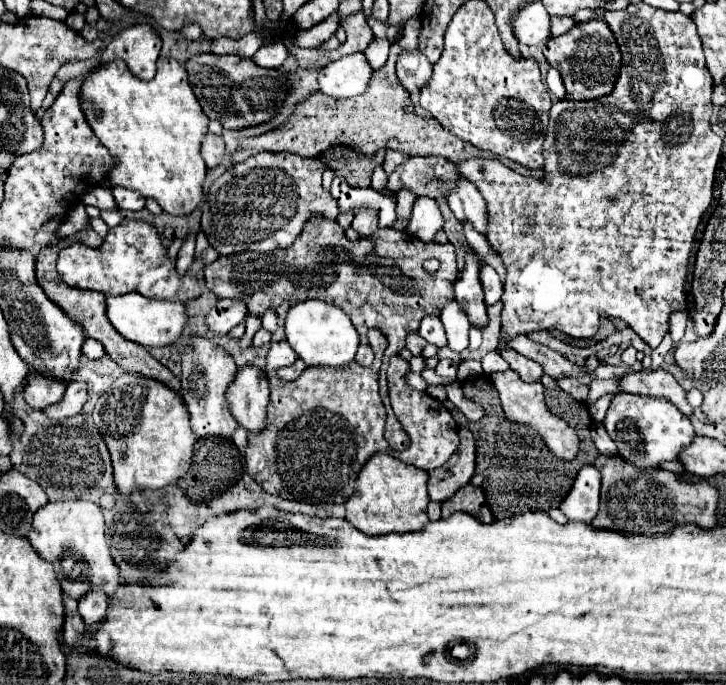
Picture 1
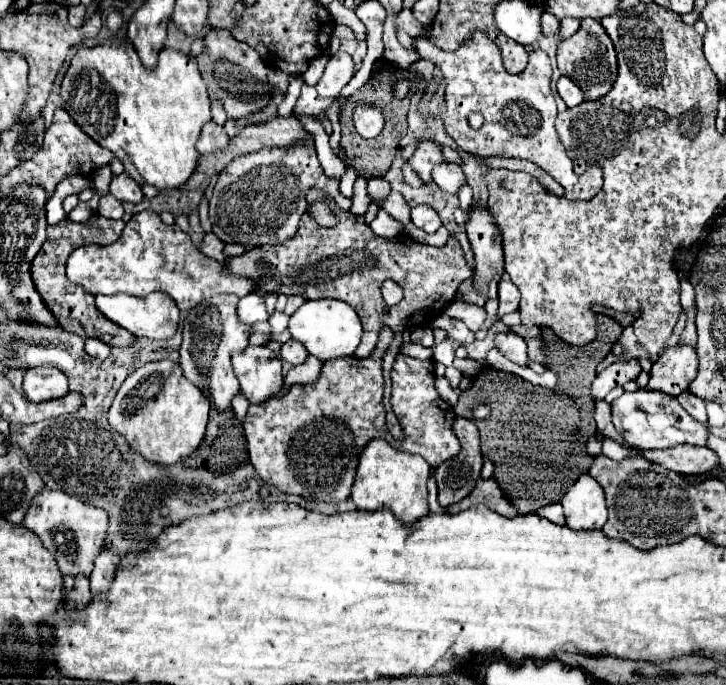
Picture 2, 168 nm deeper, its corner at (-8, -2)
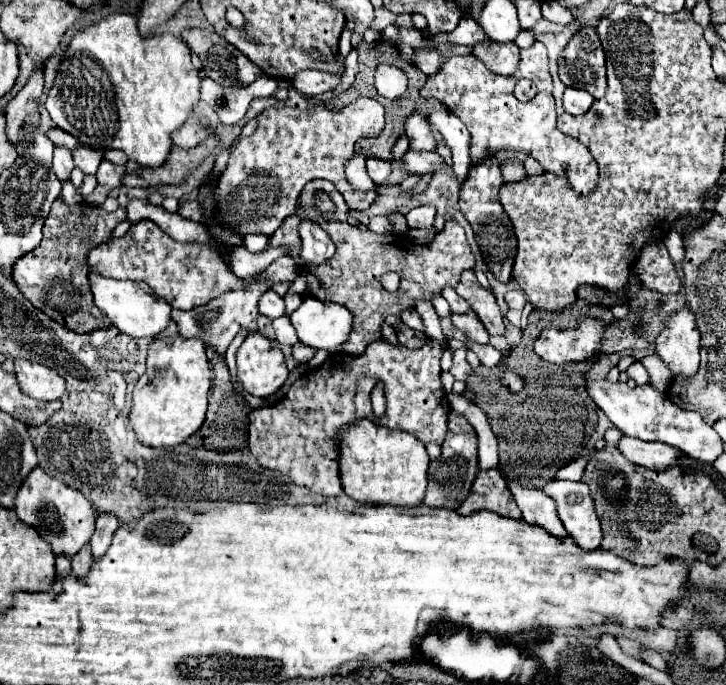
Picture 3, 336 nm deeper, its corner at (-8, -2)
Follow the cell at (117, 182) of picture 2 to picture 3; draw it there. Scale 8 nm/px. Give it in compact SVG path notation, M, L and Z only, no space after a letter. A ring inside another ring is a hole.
M101 160L101 166L97 170L97 194L91 194L85 198L87 204L93 206L101 206L105 202L105 198L109 196L111 190L119 188L123 184L123 176L125 176L125 168L123 166L115 166L107 160Z

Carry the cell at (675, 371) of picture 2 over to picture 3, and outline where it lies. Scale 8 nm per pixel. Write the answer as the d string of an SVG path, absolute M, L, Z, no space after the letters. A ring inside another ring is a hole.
M683 308L673 314L655 340L657 356L667 364L671 376L691 378L699 368L699 332L695 316Z

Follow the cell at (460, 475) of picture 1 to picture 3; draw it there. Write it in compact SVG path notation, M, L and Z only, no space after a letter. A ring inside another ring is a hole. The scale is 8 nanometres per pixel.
M457 412L449 414L449 436L445 438L445 444L441 446L441 456L431 462L427 478L429 486L425 492L425 504L427 506L441 506L447 510L457 510L459 504L467 498L471 484L479 472L477 462L477 434L471 428L471 424Z

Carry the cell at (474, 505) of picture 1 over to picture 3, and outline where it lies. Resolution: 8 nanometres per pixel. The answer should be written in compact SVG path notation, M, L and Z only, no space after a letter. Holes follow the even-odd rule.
M481 470L473 482L473 488L465 502L457 508L461 516L467 516L477 510L491 510L507 518L521 518L521 510L517 508L513 494L505 480L501 480L501 472Z

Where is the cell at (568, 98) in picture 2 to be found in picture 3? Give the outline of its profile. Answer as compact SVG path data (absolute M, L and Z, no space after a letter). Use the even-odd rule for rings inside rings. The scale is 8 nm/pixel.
M565 88L563 92L563 108L569 114L583 114L589 110L589 106L593 104L593 96L585 90L577 90L577 88Z

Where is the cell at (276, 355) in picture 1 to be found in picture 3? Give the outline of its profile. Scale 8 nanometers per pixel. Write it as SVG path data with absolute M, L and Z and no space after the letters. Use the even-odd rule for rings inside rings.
M297 342L291 350L293 350L293 358L295 358L295 362L299 362L299 364L307 364L307 362L313 358L313 354L315 354L313 348L309 348L309 346L301 344L301 342Z

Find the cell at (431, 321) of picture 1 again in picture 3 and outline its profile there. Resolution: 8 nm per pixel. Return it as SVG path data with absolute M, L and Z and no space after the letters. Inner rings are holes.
M469 310L465 314L453 314L451 320L453 320L453 326L457 330L461 330L473 342L477 342L477 344L487 344L489 342L489 332L485 330L485 326L481 324L481 320L477 318L477 314L473 310Z

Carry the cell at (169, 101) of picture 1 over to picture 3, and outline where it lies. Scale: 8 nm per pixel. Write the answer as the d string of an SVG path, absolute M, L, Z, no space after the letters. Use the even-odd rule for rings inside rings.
M109 14L101 22L97 22L93 26L87 26L81 32L77 32L73 36L71 44L69 44L69 50L63 54L63 60L61 60L61 66L57 70L57 78L53 82L49 98L45 102L45 108L47 108L47 112L53 118L57 128L63 128L65 132L77 136L85 146L91 146L91 148L101 150L101 152L111 150L111 148L123 150L127 154L127 158L137 162L137 164L141 164L141 168L153 168L155 170L155 168L161 168L167 162L169 154L171 154L171 148L173 148L171 134L175 130L179 130L185 124L187 118L193 116L193 108L201 100L201 76L199 76L199 70L195 70L195 66L191 64L191 50L189 50L189 46L181 38L177 38L173 34L155 34L151 38L143 38L137 32L135 24L137 24L135 16L129 16L129 14Z

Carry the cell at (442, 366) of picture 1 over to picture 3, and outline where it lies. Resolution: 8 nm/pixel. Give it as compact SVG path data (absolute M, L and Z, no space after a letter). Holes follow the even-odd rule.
M417 304L415 310L417 310L417 314L421 316L421 320L423 320L423 324L425 324L425 334L427 334L431 340L435 340L435 342L439 342L441 346L447 348L447 346L449 346L449 340L447 340L447 336L443 334L441 320L439 320L433 304Z

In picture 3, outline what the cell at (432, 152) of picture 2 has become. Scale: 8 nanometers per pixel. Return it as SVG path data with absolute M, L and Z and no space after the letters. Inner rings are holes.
M415 112L407 122L405 122L405 134L409 138L409 148L417 152L435 152L437 142L431 134L431 126L427 122L427 116Z

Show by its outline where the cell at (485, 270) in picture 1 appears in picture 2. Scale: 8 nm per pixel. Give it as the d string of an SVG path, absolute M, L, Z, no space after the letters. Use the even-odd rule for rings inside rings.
M511 280L499 282L499 316L515 312L519 308L519 290Z

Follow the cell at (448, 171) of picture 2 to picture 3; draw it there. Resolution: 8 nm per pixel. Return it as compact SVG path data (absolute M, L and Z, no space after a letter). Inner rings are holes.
M409 150L403 156L403 162L407 166L407 172L419 172L419 174L439 172L439 170L447 168L445 160L437 152L413 152L413 150Z

